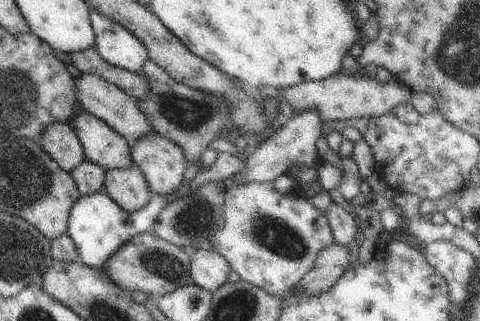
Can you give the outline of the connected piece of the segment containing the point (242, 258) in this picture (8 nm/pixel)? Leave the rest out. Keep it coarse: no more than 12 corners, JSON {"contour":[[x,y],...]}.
{"contour":[[228,177],[210,244],[270,295],[335,241],[302,190]]}

